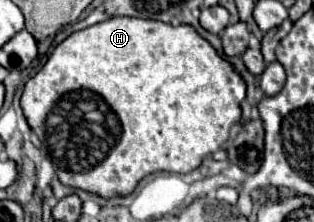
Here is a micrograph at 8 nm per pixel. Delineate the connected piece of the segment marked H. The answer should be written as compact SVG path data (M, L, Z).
M108 18L84 30L72 32L64 42L60 42L50 54L48 62L42 66L42 70L26 82L24 94L20 98L20 106L32 132L40 138L42 154L50 162L54 158L52 162L54 172L64 186L78 188L78 190L84 190L102 198L114 198L114 196L130 194L136 188L136 184L152 172L186 174L186 172L196 170L206 156L214 154L228 140L228 132L232 124L240 120L240 102L244 100L244 96L246 96L244 80L234 72L234 68L224 58L216 54L216 50L192 26L188 24L172 26L172 24L164 24L158 20L142 20L142 18Z

